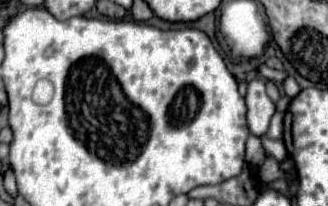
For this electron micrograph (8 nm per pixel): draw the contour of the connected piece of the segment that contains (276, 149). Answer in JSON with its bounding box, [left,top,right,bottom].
[263,137,287,161]

